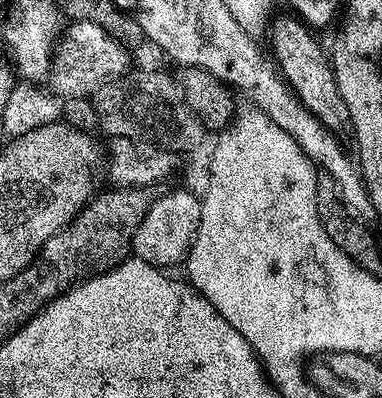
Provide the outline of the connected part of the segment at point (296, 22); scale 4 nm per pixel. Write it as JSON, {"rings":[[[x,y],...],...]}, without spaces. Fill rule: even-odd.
{"rings":[[[297,17],[278,18],[274,23],[269,23],[270,50],[277,69],[286,80],[287,86],[294,94],[330,130],[330,133],[338,136],[341,130],[351,129],[350,117],[348,116],[348,104],[344,104],[344,96],[340,96],[340,88],[336,84],[334,67],[331,59],[322,51],[322,46],[313,38],[311,31],[305,22]]]}

